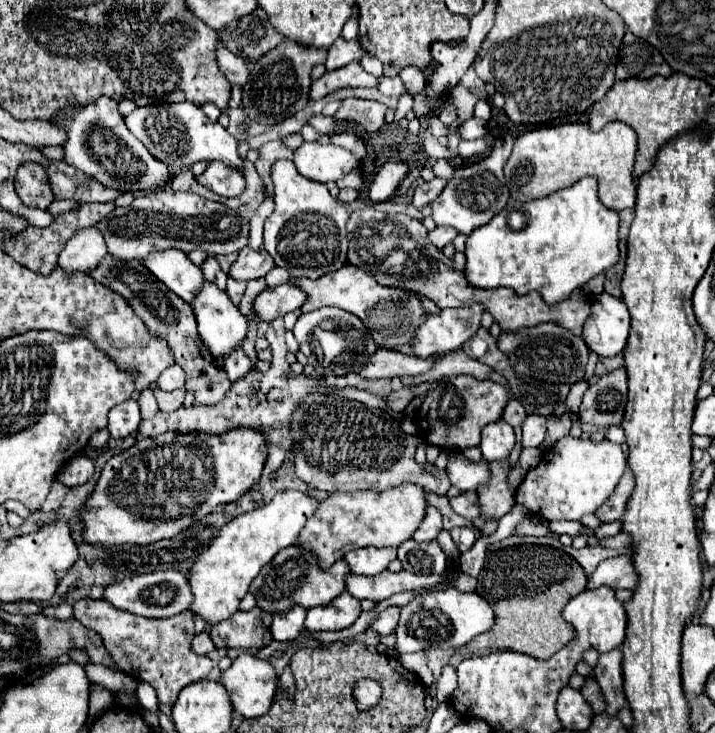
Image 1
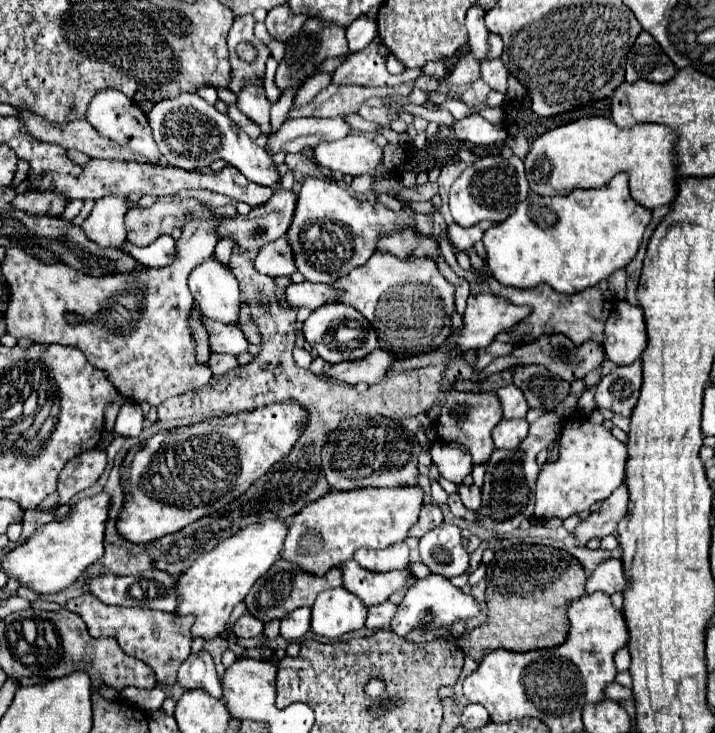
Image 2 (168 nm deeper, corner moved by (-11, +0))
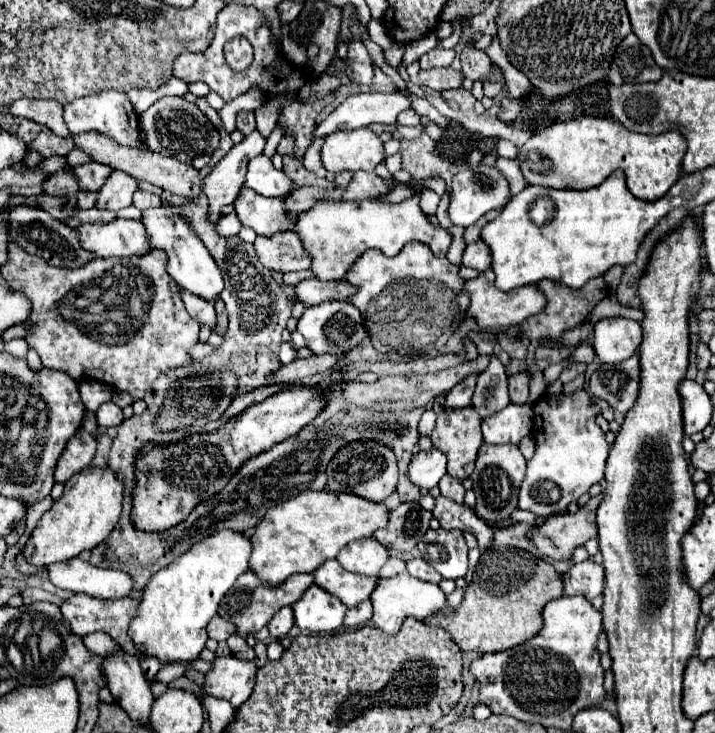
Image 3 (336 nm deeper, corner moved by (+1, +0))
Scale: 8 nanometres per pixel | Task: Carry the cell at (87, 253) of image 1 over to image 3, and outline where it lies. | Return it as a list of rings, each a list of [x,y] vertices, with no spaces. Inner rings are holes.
[[[112,170],[104,186],[98,192],[96,208],[106,208],[118,212],[132,204],[132,194],[138,190],[138,180],[122,170]]]

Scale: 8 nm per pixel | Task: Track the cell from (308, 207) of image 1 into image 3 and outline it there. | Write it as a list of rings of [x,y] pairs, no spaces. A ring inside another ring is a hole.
[[[412,196],[400,204],[386,202],[316,202],[308,212],[302,212],[296,224],[296,232],[302,238],[306,250],[312,256],[312,272],[320,280],[344,280],[350,266],[360,258],[366,250],[380,250],[386,256],[396,256],[404,244],[416,240],[438,256],[444,256],[452,236],[448,230],[434,226],[428,216],[418,206],[418,196]]]

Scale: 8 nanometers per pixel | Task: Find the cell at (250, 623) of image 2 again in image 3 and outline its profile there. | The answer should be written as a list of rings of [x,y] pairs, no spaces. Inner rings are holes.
[[[212,618],[212,622],[208,622],[208,636],[214,640],[226,640],[228,636],[236,634],[236,626],[232,626],[230,622],[222,620],[222,618]]]

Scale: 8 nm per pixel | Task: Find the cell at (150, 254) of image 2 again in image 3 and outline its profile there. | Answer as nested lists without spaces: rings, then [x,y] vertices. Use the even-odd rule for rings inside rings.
[[[114,218],[108,224],[78,224],[76,234],[84,250],[90,250],[90,254],[98,258],[132,256],[150,250],[146,242],[146,230],[138,220]]]

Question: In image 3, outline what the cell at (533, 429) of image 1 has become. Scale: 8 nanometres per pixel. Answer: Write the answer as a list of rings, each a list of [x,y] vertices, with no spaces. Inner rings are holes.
[[[482,444],[478,450],[476,468],[472,472],[472,490],[476,494],[476,514],[486,522],[508,520],[508,516],[518,508],[518,490],[524,478],[526,460],[516,444]],[[506,472],[506,474],[504,474]]]

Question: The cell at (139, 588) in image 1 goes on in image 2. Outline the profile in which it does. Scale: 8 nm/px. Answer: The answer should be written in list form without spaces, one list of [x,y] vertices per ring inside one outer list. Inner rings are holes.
[[[162,570],[142,572],[138,576],[110,576],[110,574],[92,576],[88,588],[104,604],[116,604],[116,606],[144,606],[162,612],[176,612],[180,600],[176,590],[176,580],[172,578],[172,574],[164,574]]]

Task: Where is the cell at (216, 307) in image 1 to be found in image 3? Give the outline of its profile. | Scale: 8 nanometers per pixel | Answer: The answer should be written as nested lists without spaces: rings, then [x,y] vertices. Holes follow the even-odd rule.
[[[148,208],[142,212],[140,222],[148,230],[148,246],[152,246],[152,250],[162,250],[164,254],[168,254],[166,270],[180,288],[184,288],[204,300],[210,300],[210,302],[214,298],[218,298],[218,294],[224,288],[220,268],[216,266],[214,258],[206,250],[204,242],[198,238],[198,234],[190,228],[190,224],[180,214],[166,210],[166,208]]]

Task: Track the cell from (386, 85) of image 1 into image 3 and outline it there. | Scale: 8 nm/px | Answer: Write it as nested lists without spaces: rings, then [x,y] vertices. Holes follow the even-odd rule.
[[[430,68],[430,70],[422,70],[420,72],[420,82],[426,88],[432,88],[436,92],[442,90],[456,90],[462,88],[462,74],[454,68]]]

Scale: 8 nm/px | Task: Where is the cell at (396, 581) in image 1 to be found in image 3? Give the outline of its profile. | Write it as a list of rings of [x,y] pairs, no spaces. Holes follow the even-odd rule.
[[[328,560],[318,570],[314,570],[314,582],[344,602],[346,608],[354,608],[366,600],[376,586],[376,578],[346,572],[338,560]]]

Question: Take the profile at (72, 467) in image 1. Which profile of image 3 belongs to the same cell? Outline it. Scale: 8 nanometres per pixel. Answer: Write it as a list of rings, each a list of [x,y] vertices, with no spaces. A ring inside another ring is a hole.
[[[78,430],[64,448],[64,454],[58,460],[58,466],[54,470],[56,482],[66,484],[76,472],[88,468],[92,464],[92,458],[96,454],[96,440],[86,430]]]

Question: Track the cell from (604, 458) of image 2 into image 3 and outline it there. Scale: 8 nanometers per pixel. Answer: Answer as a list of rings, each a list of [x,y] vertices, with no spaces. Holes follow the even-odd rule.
[[[584,388],[574,394],[544,394],[534,402],[534,430],[532,438],[536,440],[536,452],[528,460],[526,476],[520,488],[518,508],[530,510],[536,516],[562,514],[566,508],[576,502],[588,488],[604,480],[604,466],[610,452],[604,432],[596,424],[600,406]]]

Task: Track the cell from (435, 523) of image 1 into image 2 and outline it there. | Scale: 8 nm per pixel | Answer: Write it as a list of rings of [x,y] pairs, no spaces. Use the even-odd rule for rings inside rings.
[[[424,504],[422,512],[420,512],[420,520],[416,526],[412,526],[410,534],[414,538],[422,538],[426,532],[434,530],[436,526],[440,526],[444,520],[442,520],[442,510],[436,506],[436,504]]]

